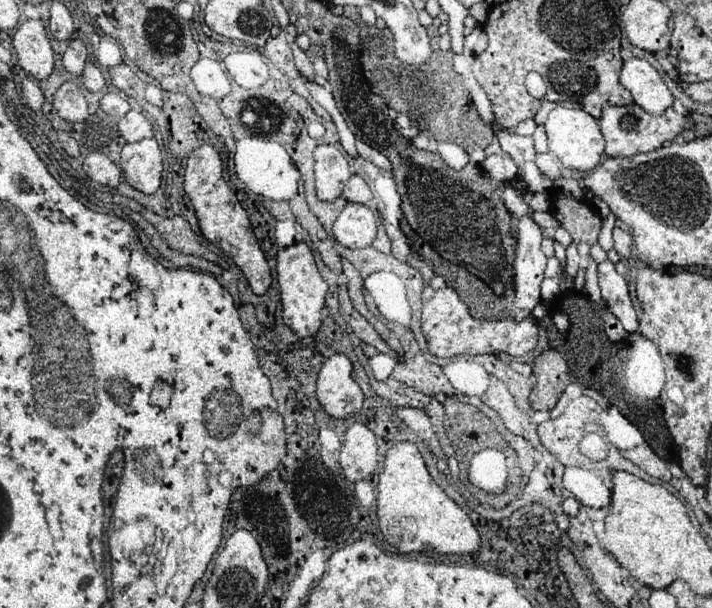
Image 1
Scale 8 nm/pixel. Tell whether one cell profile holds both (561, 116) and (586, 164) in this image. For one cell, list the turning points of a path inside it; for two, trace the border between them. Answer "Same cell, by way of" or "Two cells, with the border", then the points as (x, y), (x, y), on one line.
Same cell, by way of (565, 140)

